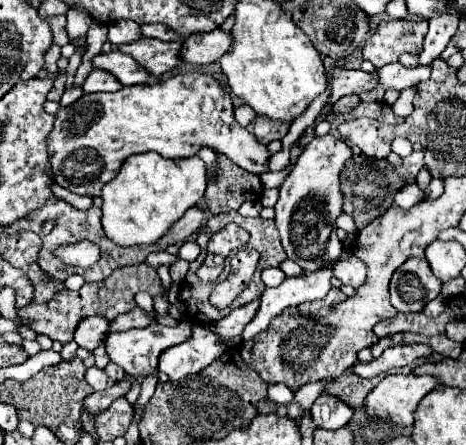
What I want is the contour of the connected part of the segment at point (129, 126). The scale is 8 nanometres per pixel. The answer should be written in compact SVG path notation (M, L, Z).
M191 71L151 85L129 85L115 93L83 95L73 105L59 109L55 129L49 137L49 155L57 185L79 195L101 197L101 189L117 175L117 171L121 171L121 165L129 155L154 151L167 159L183 159L197 155L203 145L225 155L255 175L265 173L267 159L271 155L267 147L255 139L255 135L251 135L235 121L233 101L229 93L219 85L219 81L211 75Z

